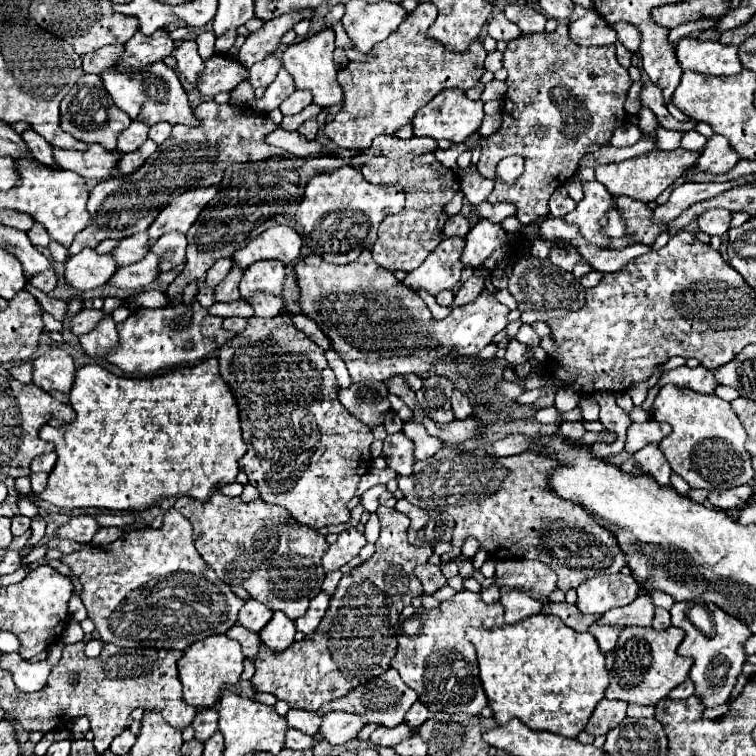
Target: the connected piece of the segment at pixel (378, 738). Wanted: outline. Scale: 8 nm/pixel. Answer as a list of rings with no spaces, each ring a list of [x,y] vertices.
[[[398,724],[394,728],[380,726],[372,732],[370,740],[372,740],[372,744],[378,744],[378,746],[396,746],[396,744],[408,740],[412,734],[414,734],[414,730],[406,724]]]

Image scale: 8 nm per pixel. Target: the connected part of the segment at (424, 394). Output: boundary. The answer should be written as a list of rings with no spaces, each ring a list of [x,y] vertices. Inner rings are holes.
[[[434,374],[424,380],[424,386],[416,392],[416,396],[426,416],[430,416],[438,424],[450,424],[454,420],[454,412],[450,406],[452,392],[454,392],[452,380]]]

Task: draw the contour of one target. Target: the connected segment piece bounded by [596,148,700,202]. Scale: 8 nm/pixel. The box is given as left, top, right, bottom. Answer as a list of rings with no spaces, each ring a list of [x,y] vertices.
[[[676,148],[670,152],[654,150],[654,154],[642,154],[640,158],[630,158],[620,164],[604,164],[596,166],[596,180],[602,182],[610,194],[628,196],[640,202],[656,202],[656,198],[674,184],[678,176],[682,176],[688,168],[692,168],[700,158],[700,152],[688,152],[684,148]]]

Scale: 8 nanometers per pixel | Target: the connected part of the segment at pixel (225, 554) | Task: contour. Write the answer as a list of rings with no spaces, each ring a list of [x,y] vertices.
[[[216,492],[208,502],[180,496],[174,510],[192,524],[196,550],[216,576],[230,586],[242,586],[270,610],[282,610],[288,618],[296,620],[322,590],[324,570],[320,558],[330,544],[324,534],[296,522],[282,506],[266,504],[262,498],[244,502],[240,496]]]

